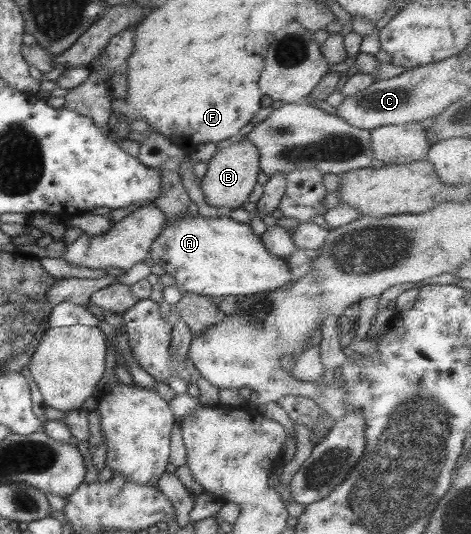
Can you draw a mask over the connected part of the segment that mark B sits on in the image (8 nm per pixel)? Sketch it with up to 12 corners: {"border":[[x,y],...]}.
{"border":[[246,140],[214,152],[199,181],[204,201],[242,208],[258,151]]}

